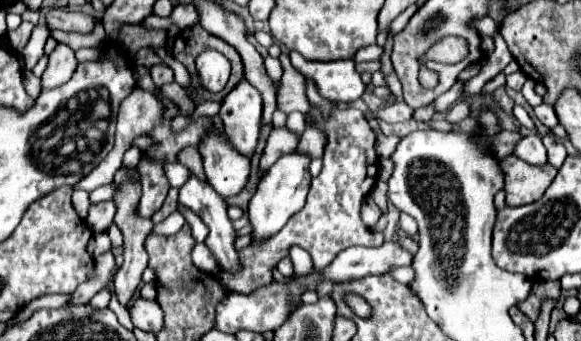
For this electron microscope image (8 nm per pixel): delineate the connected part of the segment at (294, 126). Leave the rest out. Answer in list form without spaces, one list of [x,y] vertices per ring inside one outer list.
[[[292,112],[292,114],[288,114],[286,128],[288,128],[290,132],[294,132],[294,134],[300,136],[300,134],[304,132],[304,128],[306,128],[306,124],[304,124],[304,114],[302,114],[302,112]]]

